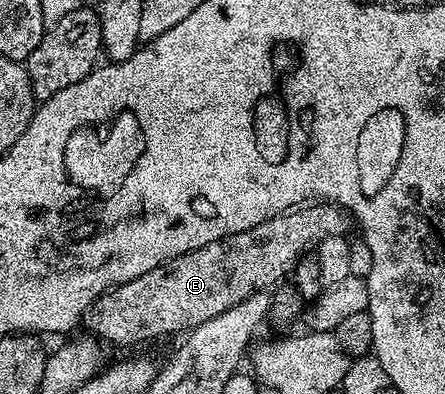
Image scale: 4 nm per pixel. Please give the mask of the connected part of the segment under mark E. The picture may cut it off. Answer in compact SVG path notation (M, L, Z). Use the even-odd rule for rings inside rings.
M315 202L286 210L284 214L271 216L271 220L263 220L263 224L255 224L255 228L247 228L247 232L235 232L211 244L203 244L203 248L195 248L195 252L172 258L170 262L159 264L159 268L151 268L151 272L143 272L143 276L127 284L114 286L90 306L87 326L89 322L90 328L94 330L90 331L110 347L137 346L140 342L149 342L164 334L177 334L180 330L188 332L235 308L235 304L247 300L252 294L260 294L276 287L284 279L281 278L284 274L285 277L292 275L293 266L304 254L331 236L346 237L350 233L349 226L351 227L351 219L348 212L332 202Z

